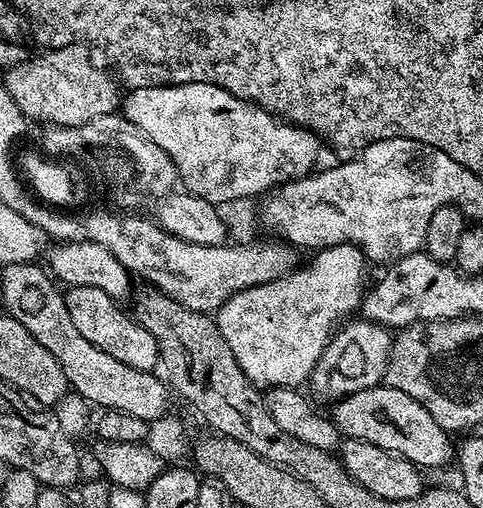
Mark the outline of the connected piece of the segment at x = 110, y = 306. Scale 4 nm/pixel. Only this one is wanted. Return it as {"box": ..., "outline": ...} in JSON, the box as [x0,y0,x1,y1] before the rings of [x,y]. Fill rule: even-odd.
{"box":[65,287,159,371],"outline":[[[71,287],[65,292],[68,313],[76,329],[87,341],[92,341],[96,349],[104,349],[104,353],[116,357],[116,361],[124,361],[124,365],[132,365],[132,369],[141,371],[154,371],[159,366],[158,346],[156,337],[148,333],[129,314],[121,311],[119,304],[104,293],[104,289],[92,289],[91,287]]]}

